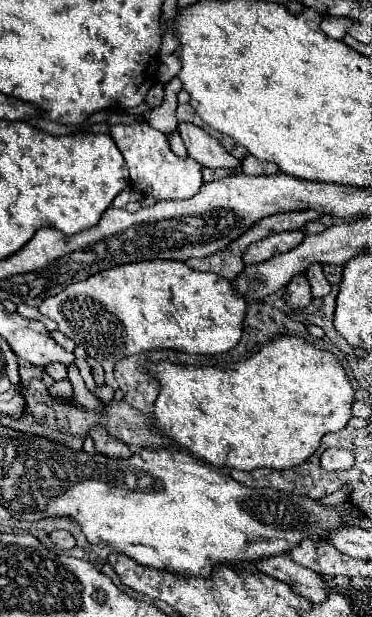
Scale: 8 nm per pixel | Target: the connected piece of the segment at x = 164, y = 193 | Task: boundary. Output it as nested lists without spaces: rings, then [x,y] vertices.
[[[141,123],[118,124],[110,127],[110,135],[129,167],[131,187],[141,191],[143,195],[151,195],[157,201],[185,199],[185,197],[195,195],[201,189],[201,185],[203,185],[201,165],[191,157],[187,157],[187,159],[177,157],[169,149],[169,141],[165,135],[161,135],[161,131],[157,131],[149,125],[141,125]]]

